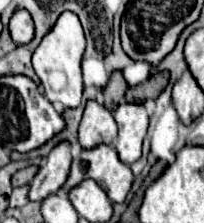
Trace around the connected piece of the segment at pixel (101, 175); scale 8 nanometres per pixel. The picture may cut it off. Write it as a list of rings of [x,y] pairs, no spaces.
[[[95,146],[95,150],[81,150],[71,164],[71,174],[65,182],[65,192],[83,178],[95,180],[113,202],[123,202],[133,184],[131,168],[119,160],[113,146]]]

